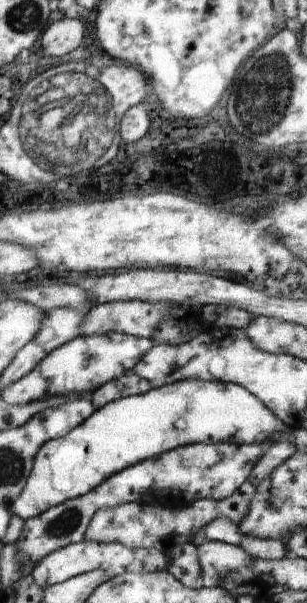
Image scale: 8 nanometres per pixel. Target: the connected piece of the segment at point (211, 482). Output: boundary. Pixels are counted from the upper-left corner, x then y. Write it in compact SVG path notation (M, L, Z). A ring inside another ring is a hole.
M270 443L236 446L236 444L192 444L164 452L164 456L148 458L144 462L124 468L124 471L104 480L94 491L71 499L67 503L50 508L44 515L28 521L24 535L20 538L20 563L23 577L33 575L36 565L52 552L76 542L84 541L88 524L100 508L114 508L120 504L160 504L167 507L181 507L197 499L223 500L232 496L250 478L254 466L259 462Z

